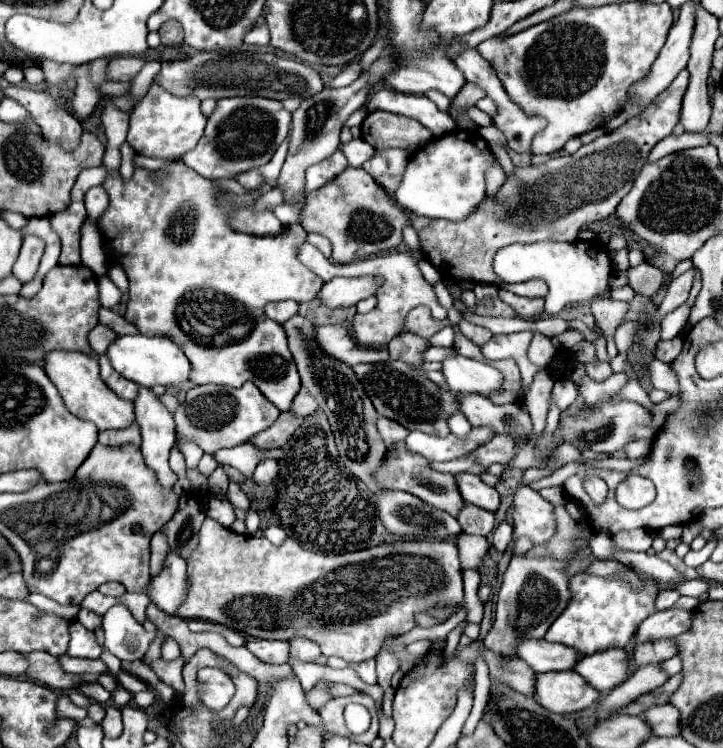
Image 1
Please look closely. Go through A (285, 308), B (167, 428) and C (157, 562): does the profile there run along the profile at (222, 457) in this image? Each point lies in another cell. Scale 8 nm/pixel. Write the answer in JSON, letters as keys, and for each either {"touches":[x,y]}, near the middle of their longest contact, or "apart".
{"A":"apart","B":"apart","C":"apart"}

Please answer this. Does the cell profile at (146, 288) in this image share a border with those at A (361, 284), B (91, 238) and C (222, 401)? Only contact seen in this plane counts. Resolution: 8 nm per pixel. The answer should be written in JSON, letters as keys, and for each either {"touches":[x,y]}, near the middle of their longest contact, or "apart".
{"A":{"touches":[318,290]},"B":{"touches":[103,239]},"C":{"touches":[240,386]}}

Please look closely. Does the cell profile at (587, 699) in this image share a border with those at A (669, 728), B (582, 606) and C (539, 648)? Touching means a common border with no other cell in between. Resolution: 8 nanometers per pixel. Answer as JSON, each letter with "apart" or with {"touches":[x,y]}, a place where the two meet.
{"A":"apart","B":"apart","C":{"touches":[554,670]}}

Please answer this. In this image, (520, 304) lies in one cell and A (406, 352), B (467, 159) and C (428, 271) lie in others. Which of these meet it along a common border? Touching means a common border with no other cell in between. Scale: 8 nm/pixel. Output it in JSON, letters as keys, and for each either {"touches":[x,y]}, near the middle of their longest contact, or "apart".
{"A":"apart","B":"apart","C":"apart"}

